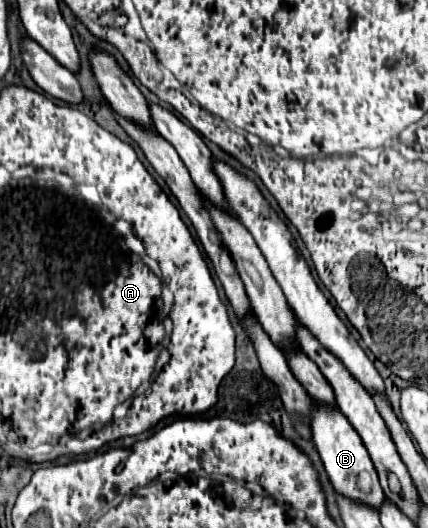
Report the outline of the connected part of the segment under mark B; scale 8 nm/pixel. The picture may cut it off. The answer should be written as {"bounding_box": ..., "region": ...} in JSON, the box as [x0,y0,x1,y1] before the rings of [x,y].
{"bounding_box":[310,400,384,508],"region":[[[314,400],[314,406],[318,406],[318,410],[314,412],[314,426],[310,426],[312,440],[320,452],[322,466],[324,466],[332,486],[336,488],[336,492],[340,492],[352,500],[362,500],[362,502],[368,502],[374,508],[378,508],[384,500],[384,492],[380,488],[376,470],[372,466],[372,460],[368,456],[358,432],[350,426],[346,416],[338,408],[326,406],[324,402],[318,402],[318,400]]]}

